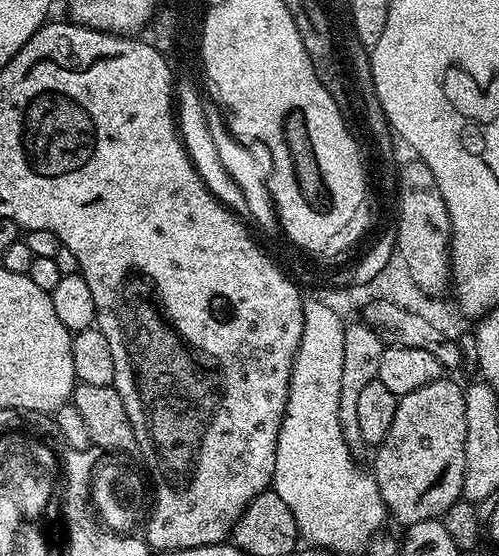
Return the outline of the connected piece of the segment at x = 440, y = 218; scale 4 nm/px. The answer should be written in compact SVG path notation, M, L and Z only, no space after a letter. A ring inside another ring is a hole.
M413 158L410 164L403 163L399 168L399 179L396 181L395 197L397 196L397 236L396 253L403 256L411 269L411 275L419 288L432 298L441 298L451 288L451 261L449 258L449 242L453 239L451 218L447 214L447 202L443 202L443 194L439 194L439 182L435 182L435 174L423 161Z

